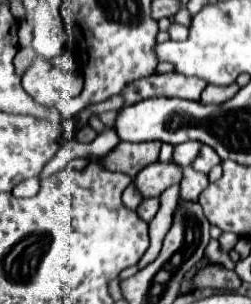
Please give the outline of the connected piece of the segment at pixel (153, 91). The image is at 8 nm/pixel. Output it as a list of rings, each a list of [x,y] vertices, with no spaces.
[[[167,73],[167,75],[151,75],[139,79],[129,87],[125,87],[121,95],[125,99],[125,105],[133,105],[149,97],[177,97],[187,101],[199,101],[199,95],[205,87],[207,83],[203,79]]]

